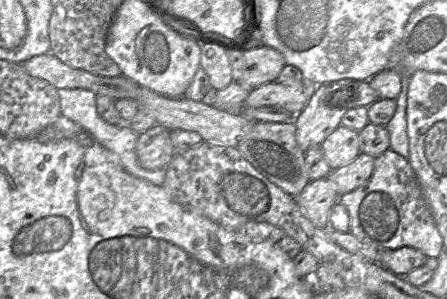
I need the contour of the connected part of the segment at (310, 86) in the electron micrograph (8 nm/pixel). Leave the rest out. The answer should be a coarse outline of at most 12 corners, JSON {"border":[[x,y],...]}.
{"border":[[269,82],[244,107],[280,106],[299,114],[317,85]]}

